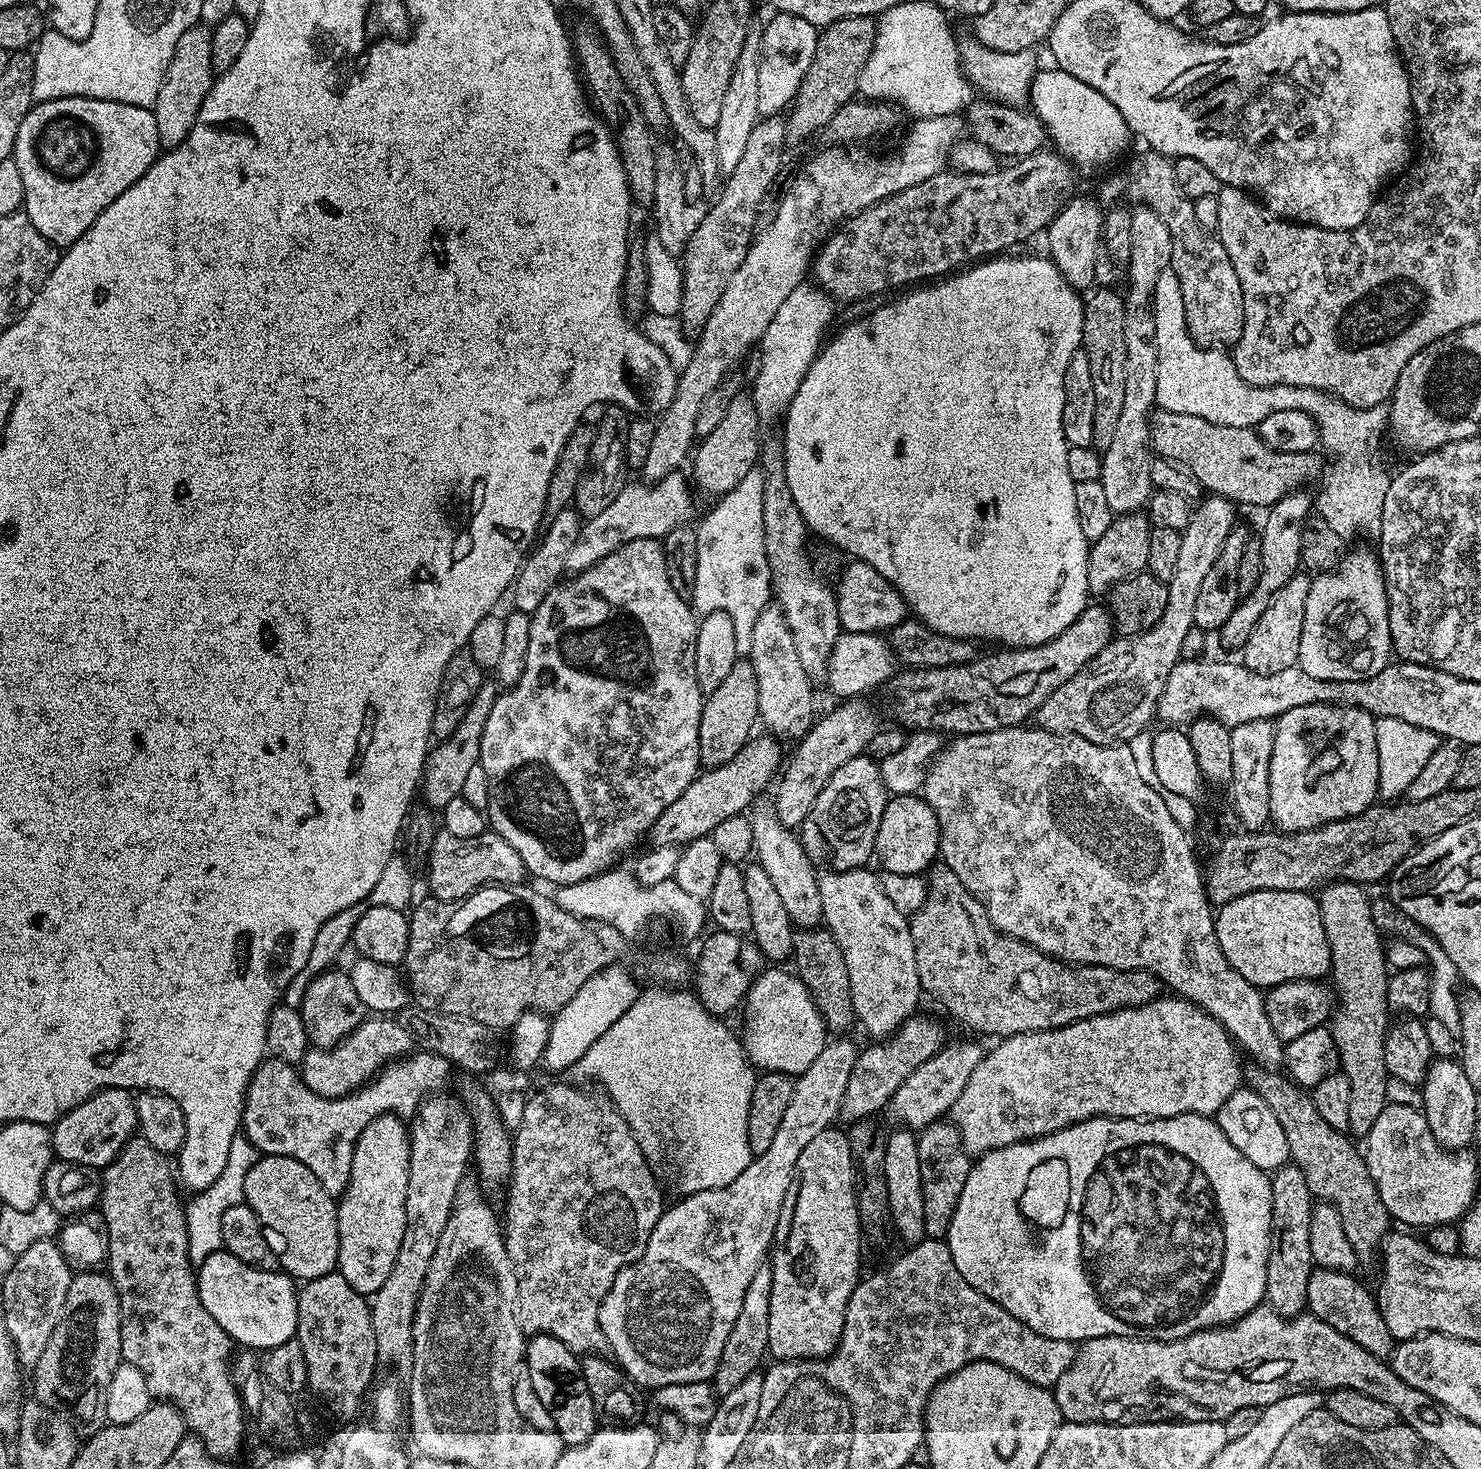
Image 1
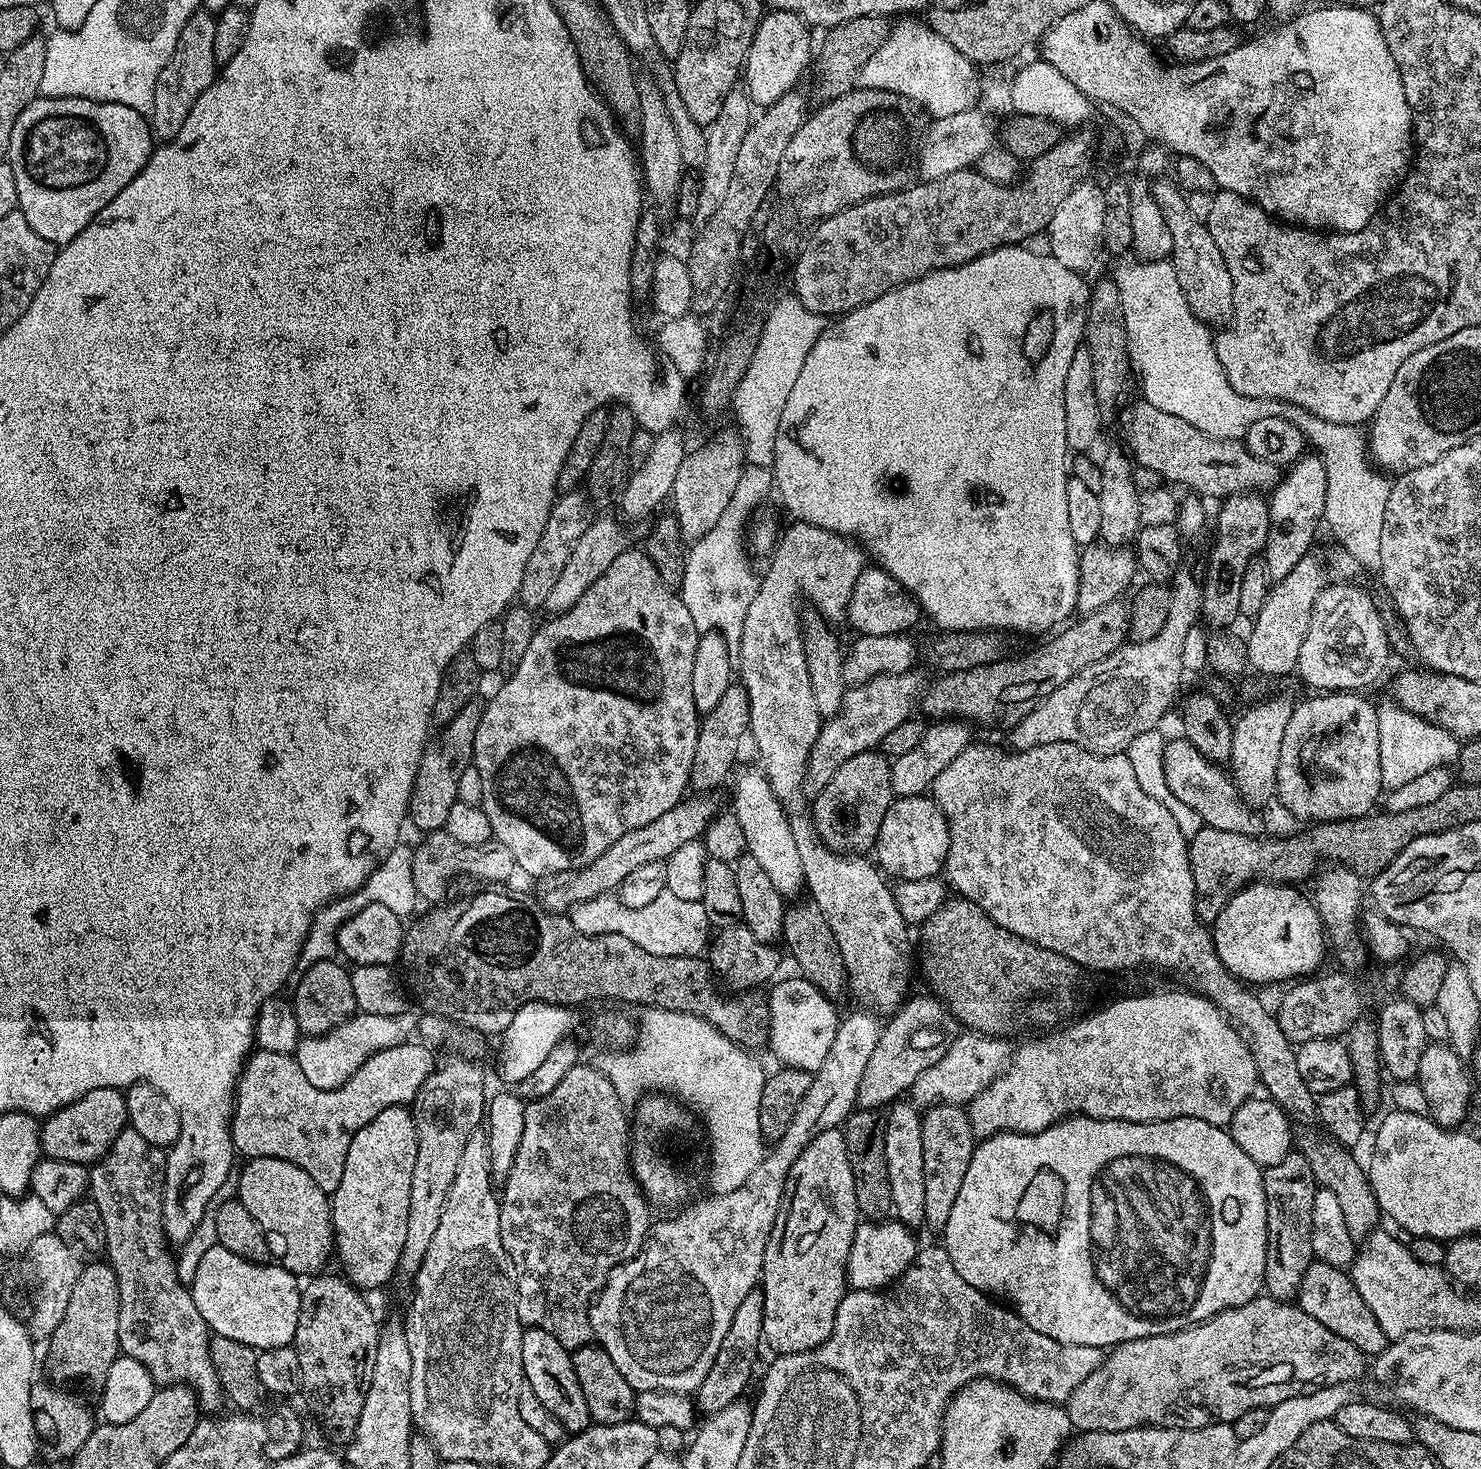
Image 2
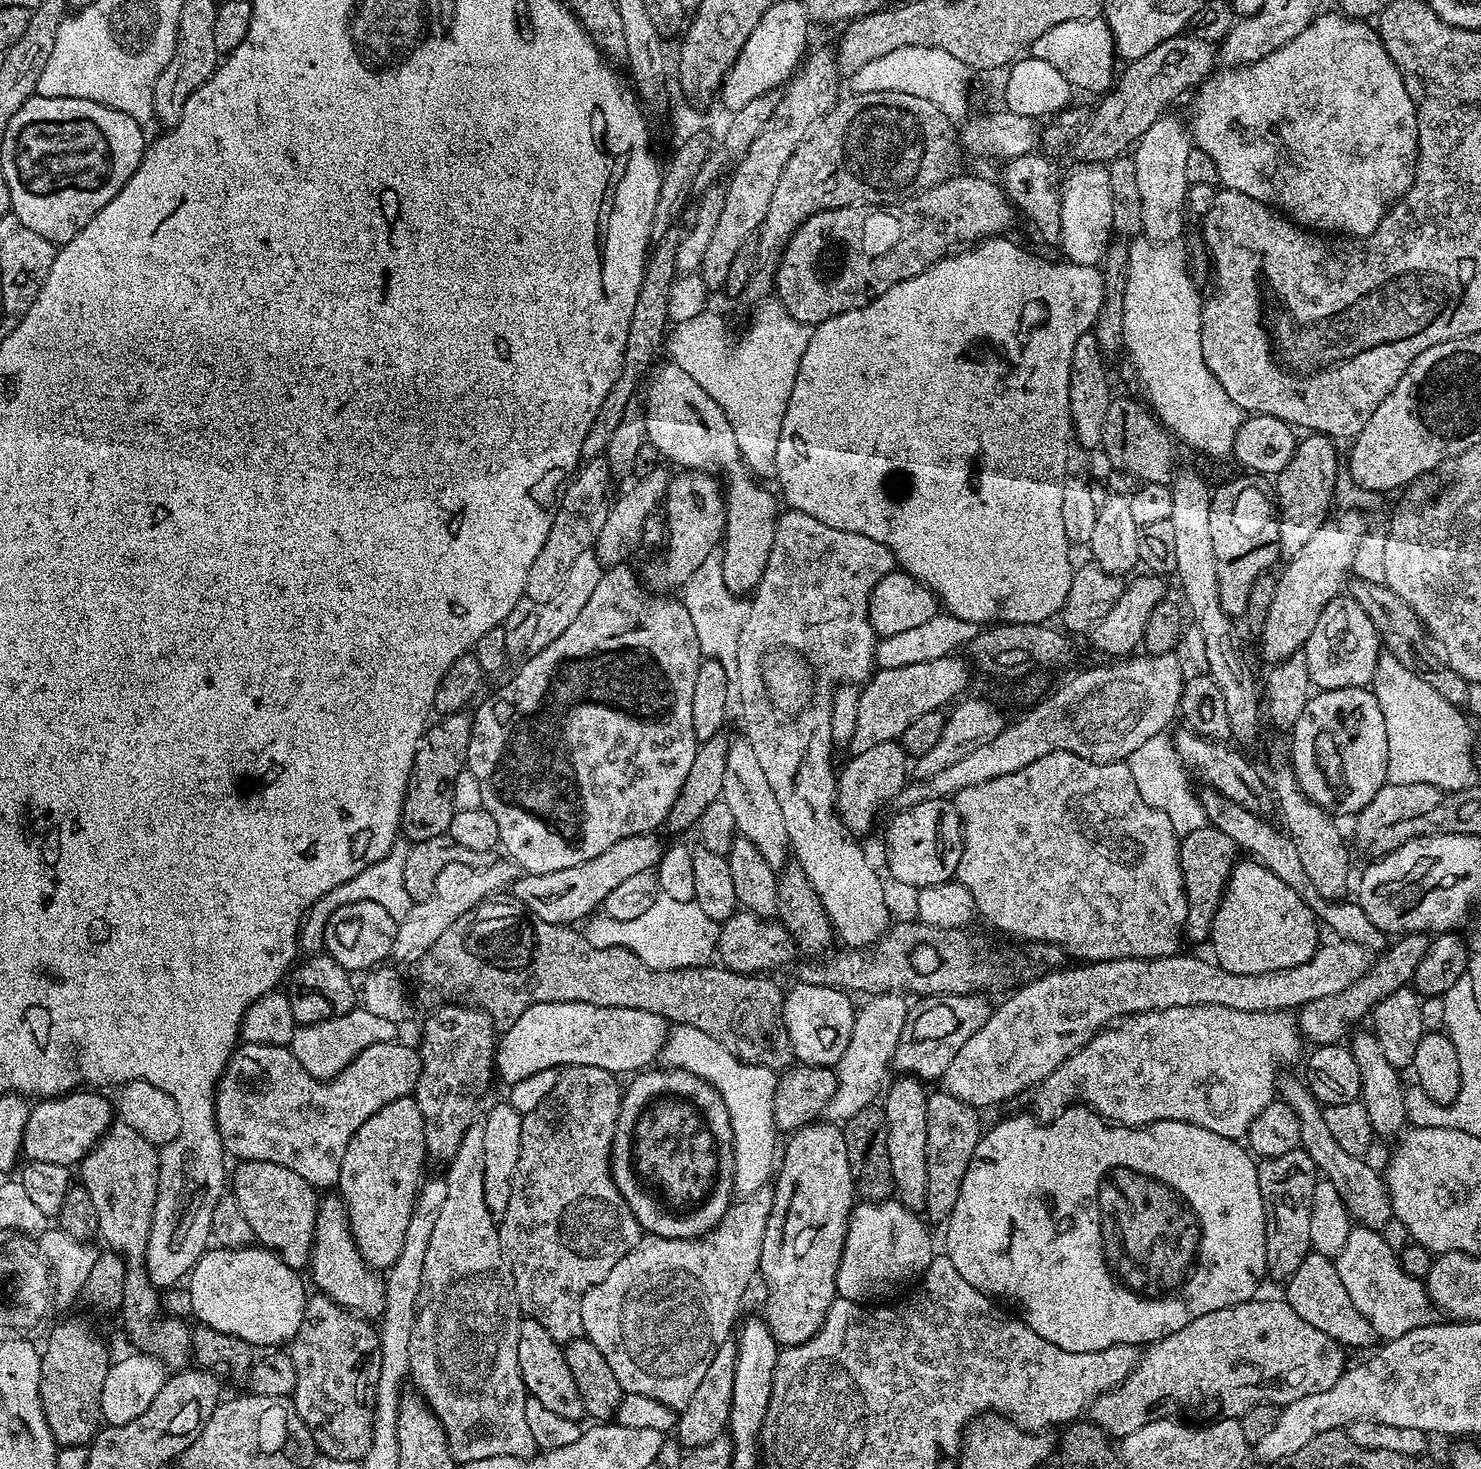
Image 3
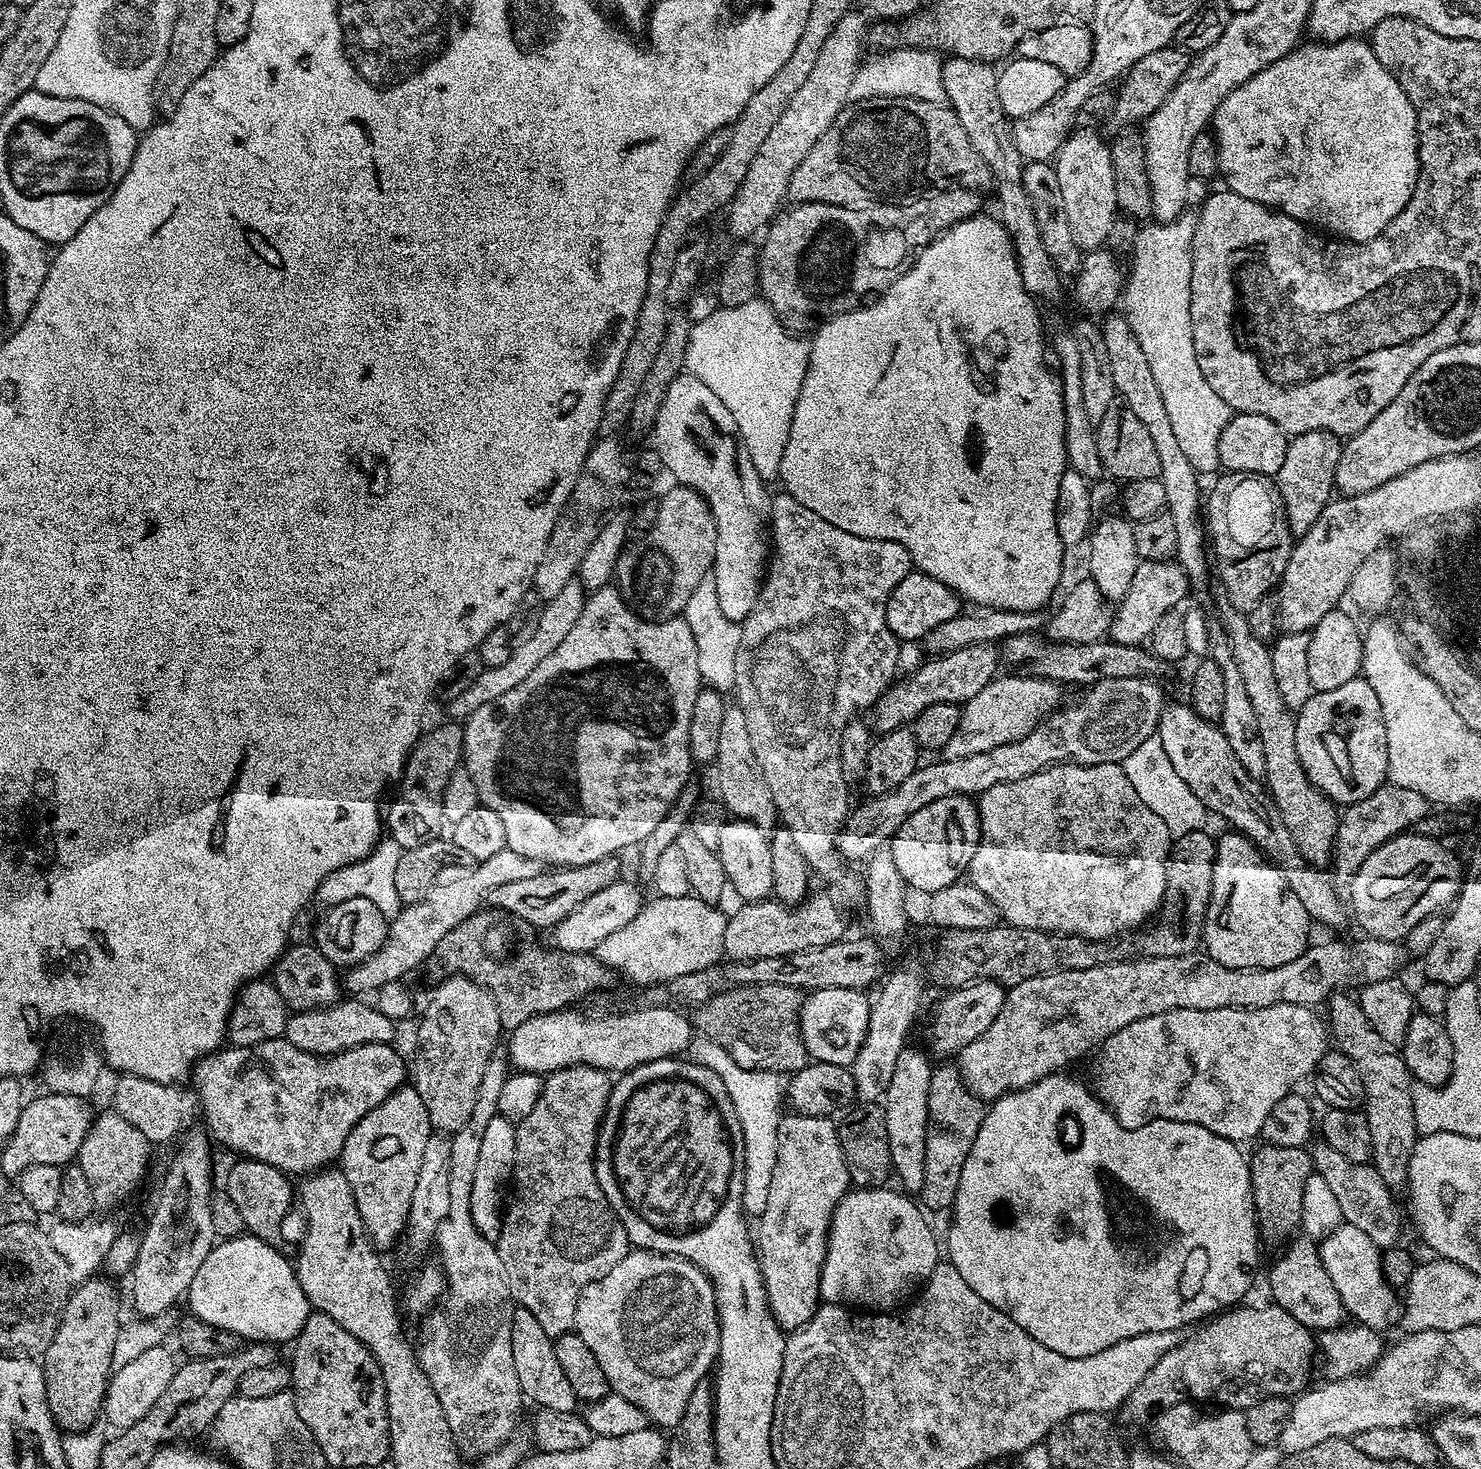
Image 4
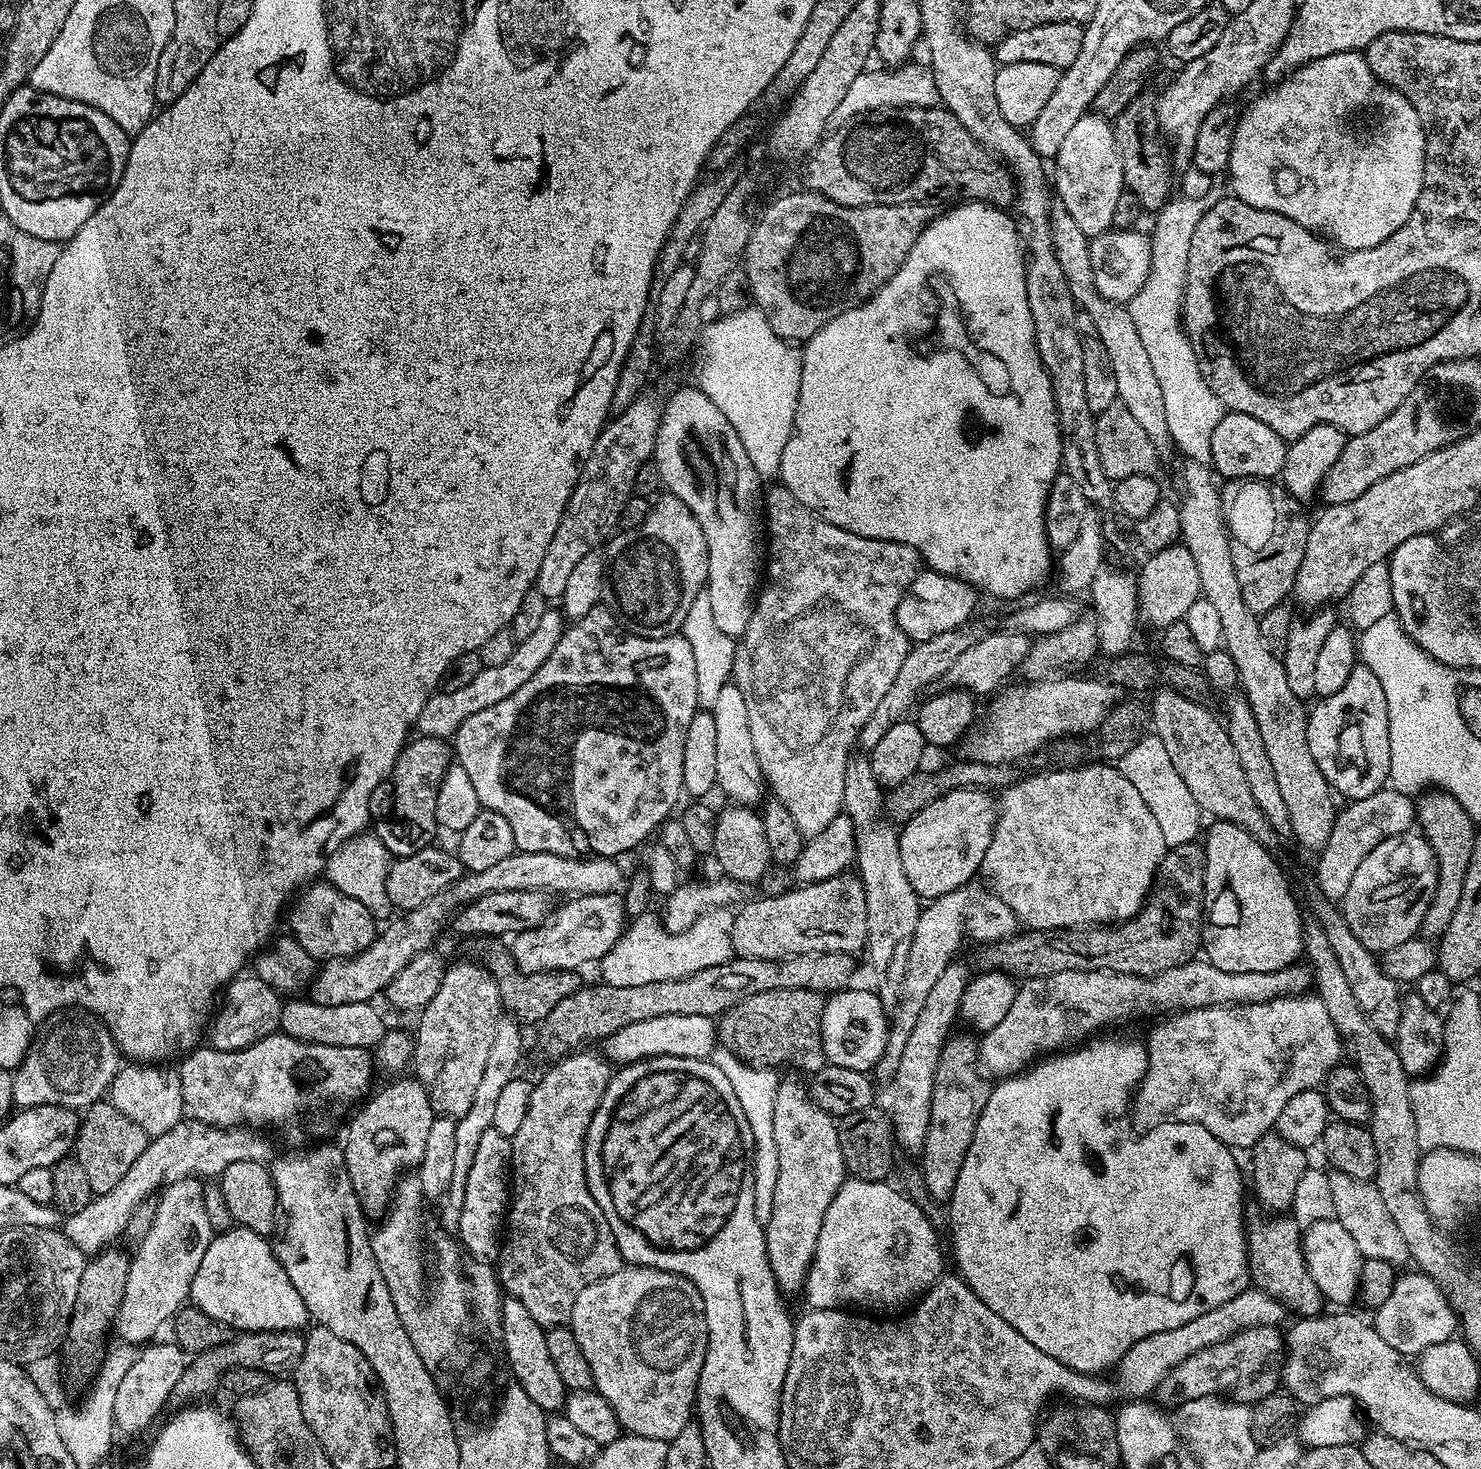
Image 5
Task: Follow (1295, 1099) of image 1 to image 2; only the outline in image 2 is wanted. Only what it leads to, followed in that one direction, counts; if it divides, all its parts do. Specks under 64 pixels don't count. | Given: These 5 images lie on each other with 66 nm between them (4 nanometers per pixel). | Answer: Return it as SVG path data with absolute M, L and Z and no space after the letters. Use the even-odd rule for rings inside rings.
M1308 1132L1304 1137L1299 1137L1298 1150L1310 1162L1310 1170L1314 1174L1317 1185L1326 1190L1334 1190L1338 1194L1338 1203L1342 1205L1342 1214L1346 1217L1346 1226L1357 1242L1363 1241L1365 1236L1377 1231L1382 1213L1378 1202L1374 1198L1374 1190L1368 1181L1368 1173L1363 1163L1352 1157L1349 1149L1333 1142L1331 1139L1319 1140L1314 1133Z

